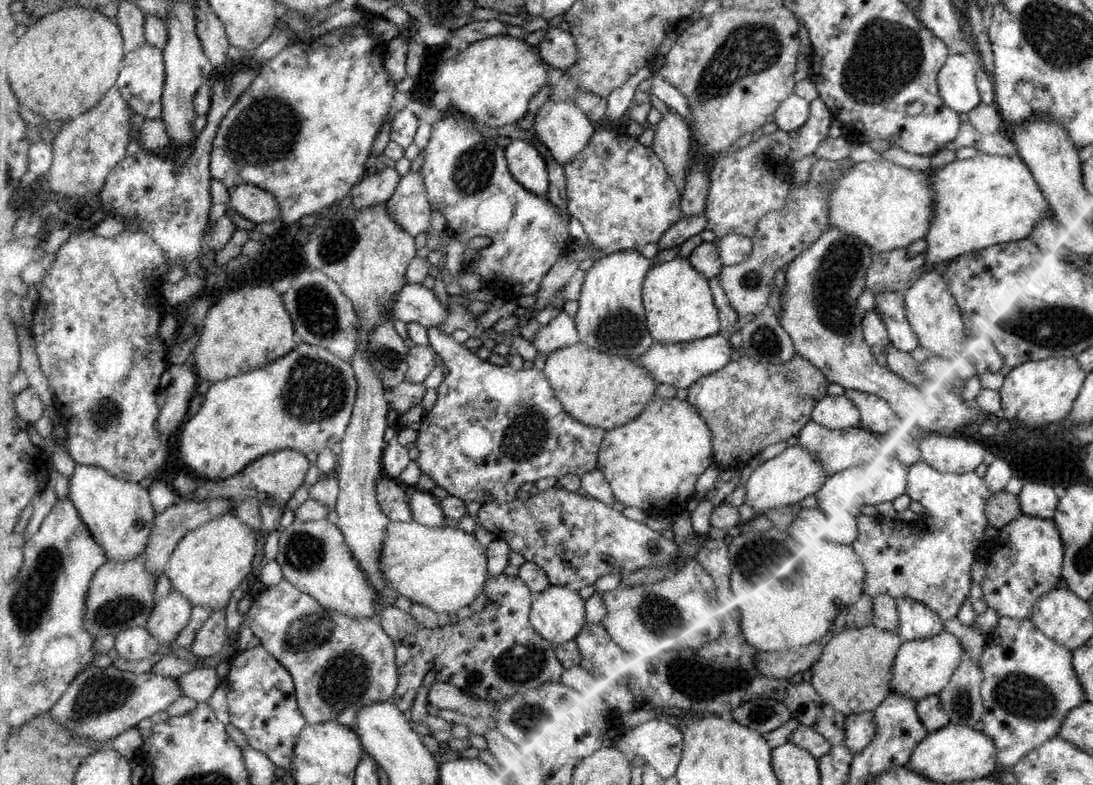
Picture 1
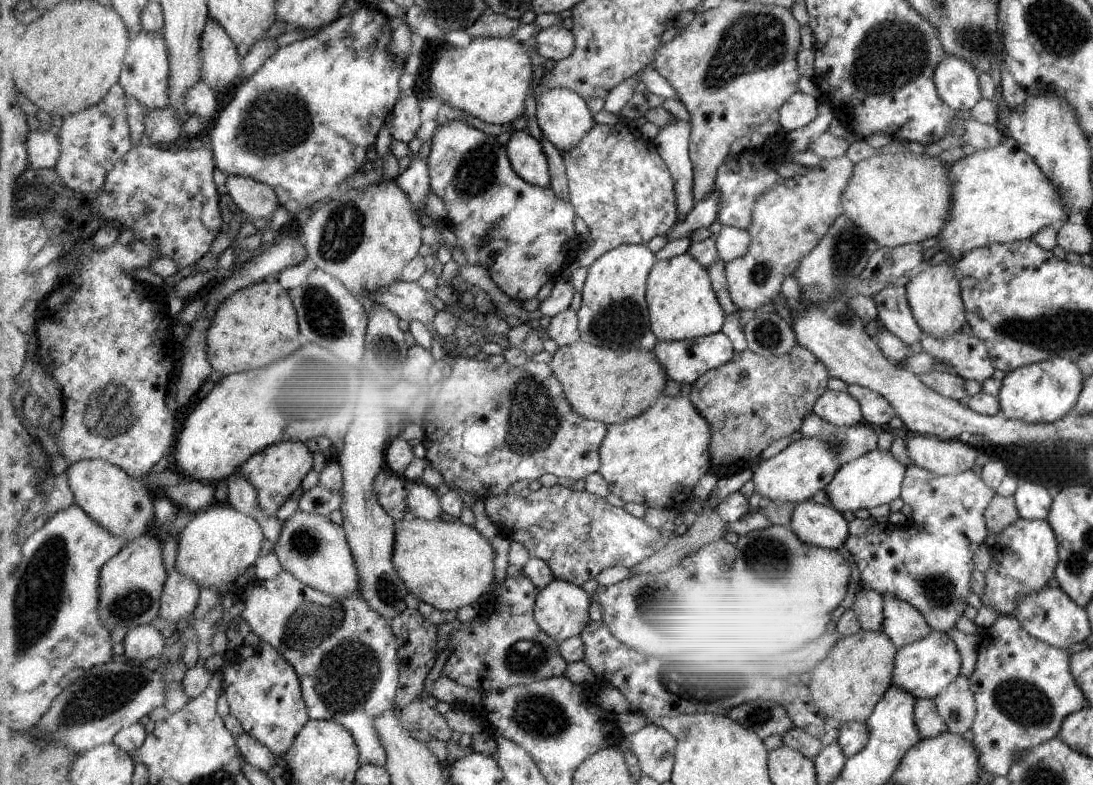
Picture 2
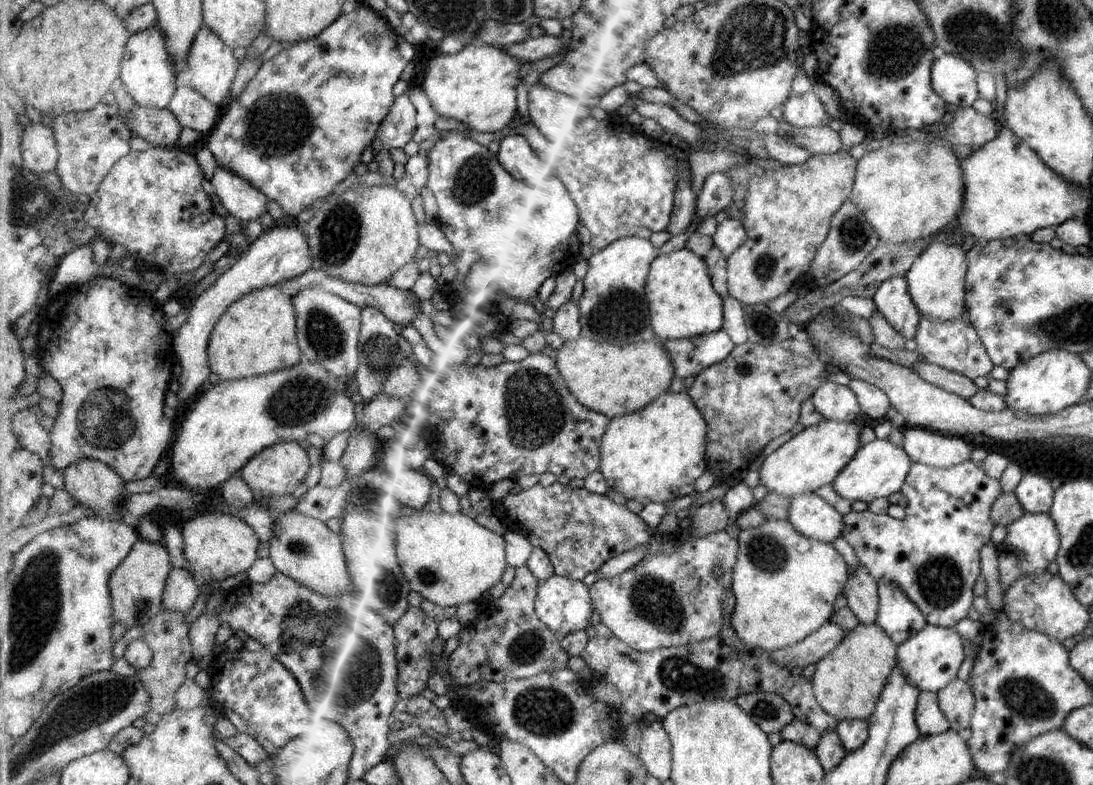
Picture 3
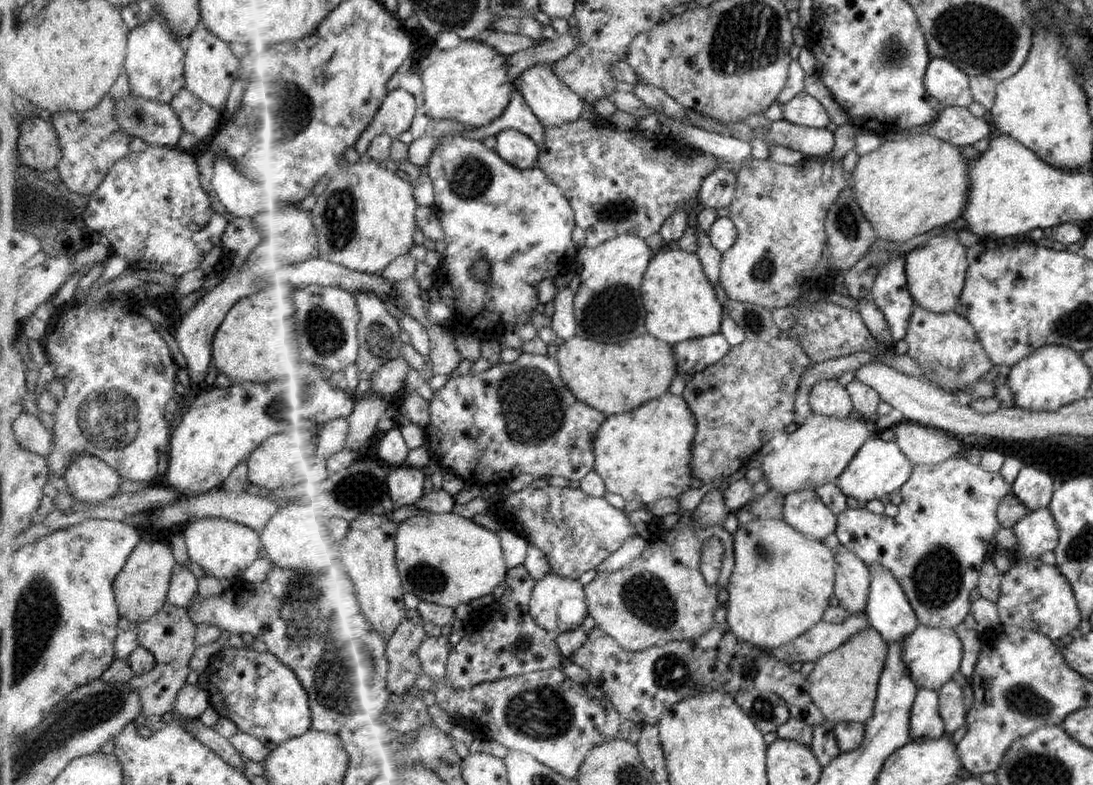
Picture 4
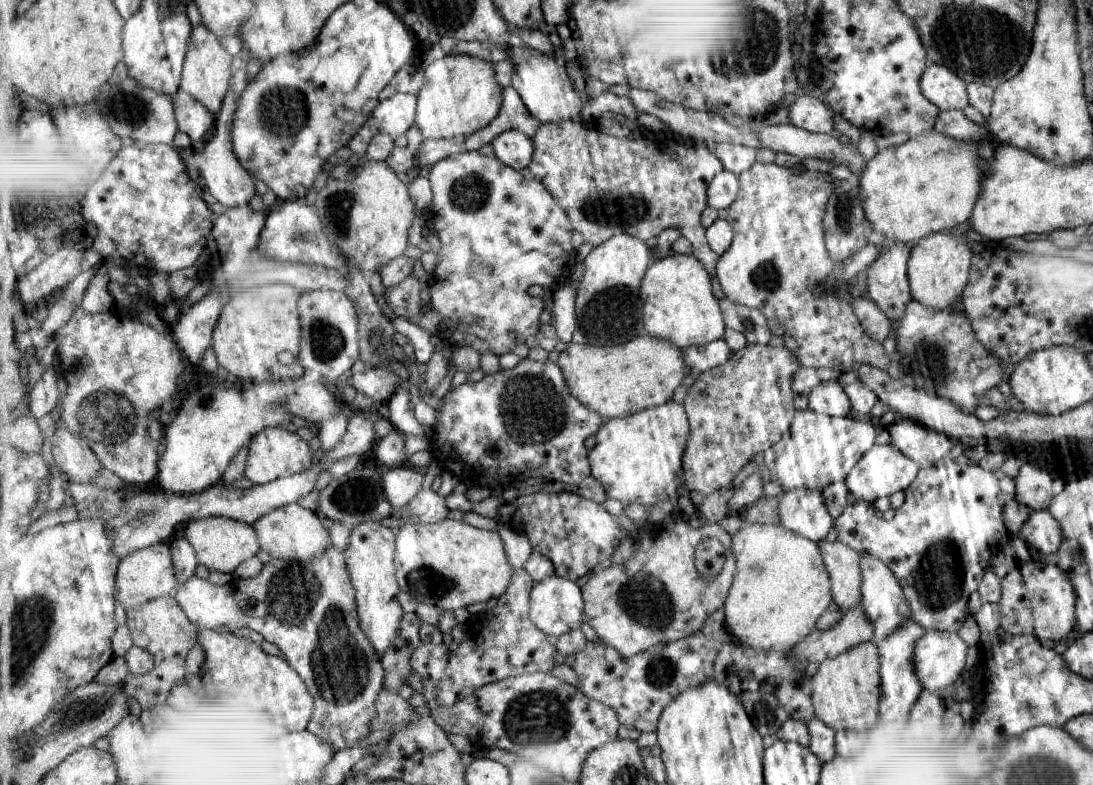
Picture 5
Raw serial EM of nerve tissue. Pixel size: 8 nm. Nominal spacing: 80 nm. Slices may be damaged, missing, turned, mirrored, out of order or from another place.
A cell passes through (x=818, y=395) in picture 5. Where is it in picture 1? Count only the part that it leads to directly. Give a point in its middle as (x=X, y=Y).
(x=835, y=412)

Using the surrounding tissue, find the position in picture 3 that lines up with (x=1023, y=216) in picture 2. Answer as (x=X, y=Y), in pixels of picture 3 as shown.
(x=1025, y=211)

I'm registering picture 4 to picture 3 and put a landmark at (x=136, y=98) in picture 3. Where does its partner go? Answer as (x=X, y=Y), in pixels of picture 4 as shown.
(x=139, y=98)

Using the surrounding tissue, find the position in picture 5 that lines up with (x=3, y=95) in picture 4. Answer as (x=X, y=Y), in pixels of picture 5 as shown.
(x=2, y=90)

